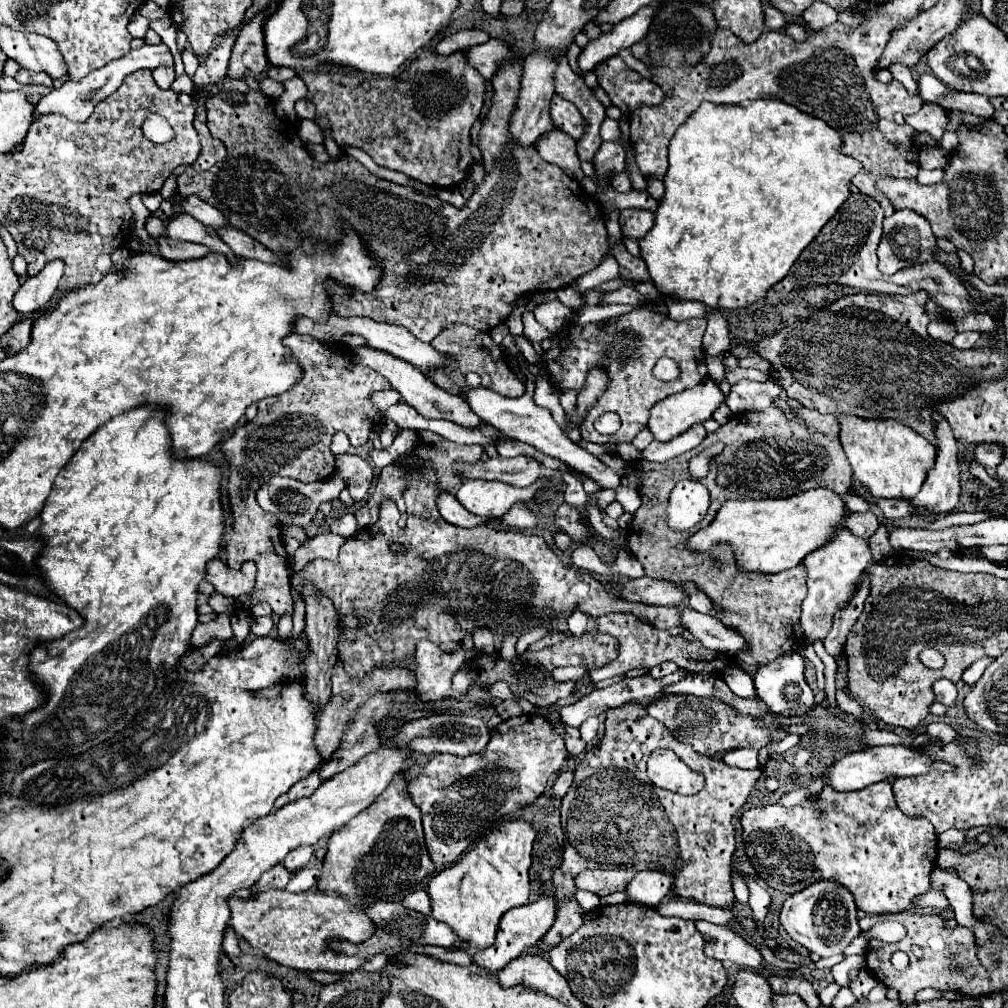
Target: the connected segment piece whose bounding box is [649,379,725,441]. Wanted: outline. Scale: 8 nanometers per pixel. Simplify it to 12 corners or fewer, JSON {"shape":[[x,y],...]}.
{"shape":[[711,379],[653,405],[649,429],[671,441],[707,421],[725,395]]}

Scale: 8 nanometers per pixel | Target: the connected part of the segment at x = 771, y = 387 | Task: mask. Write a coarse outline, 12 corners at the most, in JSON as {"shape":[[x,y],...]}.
{"shape":[[773,381],[731,385],[731,413],[765,411],[781,387]]}

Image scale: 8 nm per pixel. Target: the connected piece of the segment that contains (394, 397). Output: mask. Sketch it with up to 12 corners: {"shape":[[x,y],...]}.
{"shape":[[379,391],[371,397],[381,413],[401,401],[399,391]]}

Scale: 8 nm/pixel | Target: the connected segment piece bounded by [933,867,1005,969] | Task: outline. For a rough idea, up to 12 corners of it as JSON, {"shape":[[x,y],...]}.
{"shape":[[935,867],[933,889],[949,899],[959,925],[969,927],[979,945],[979,961],[995,967],[999,929],[973,917],[971,891],[955,873]]}

